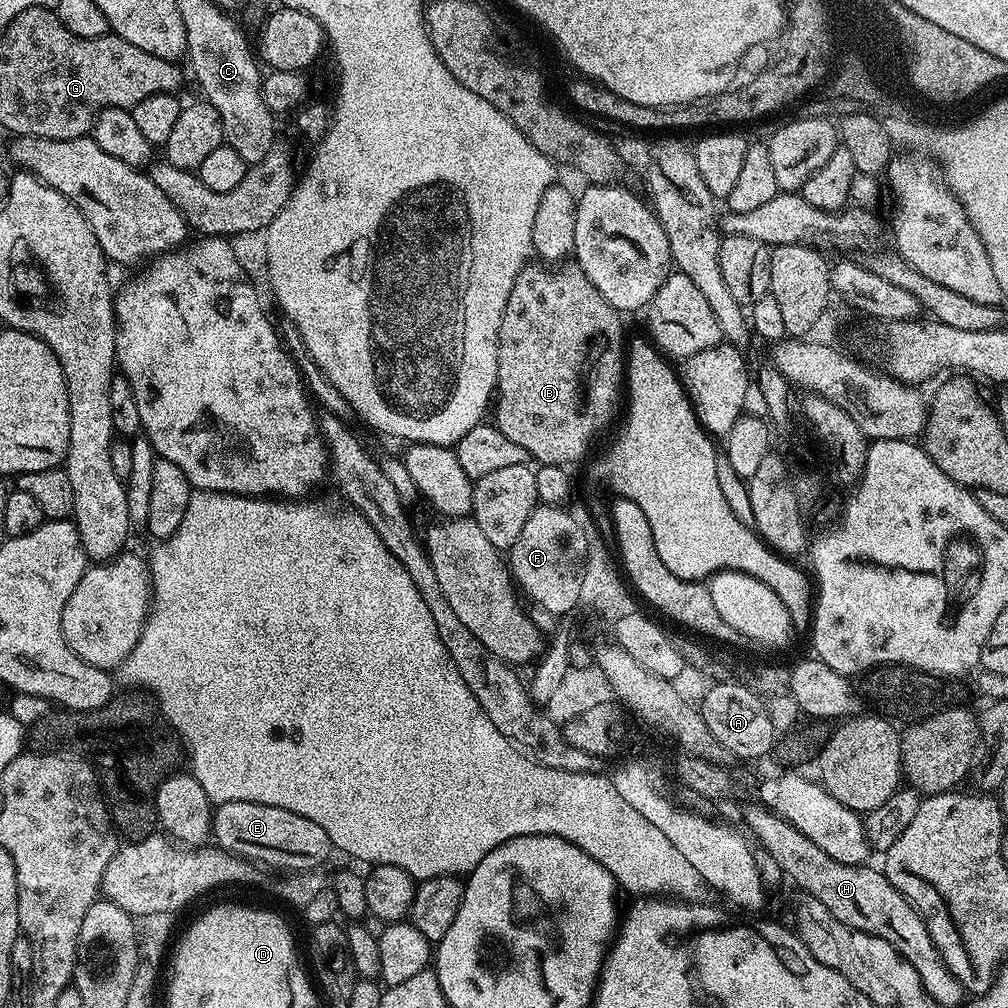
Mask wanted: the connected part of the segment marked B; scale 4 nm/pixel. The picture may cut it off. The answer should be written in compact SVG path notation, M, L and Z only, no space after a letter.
M540 262L529 263L520 271L514 286L510 290L510 298L506 298L506 310L500 319L500 329L498 330L498 378L496 379L496 390L494 393L494 412L496 417L494 423L510 442L517 443L528 452L529 457L537 465L558 464L569 466L576 464L592 448L592 443L596 440L596 435L607 426L612 420L612 415L616 412L616 399L621 399L622 385L626 380L626 339L624 340L624 324L621 313L617 312L602 294L586 278L586 274L575 263L569 262L561 272L551 272L551 267L545 266Z

